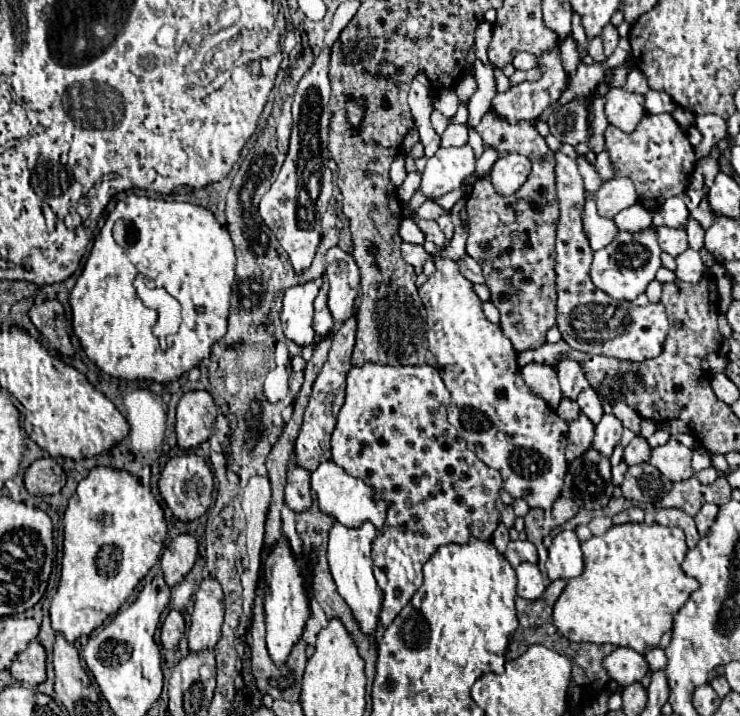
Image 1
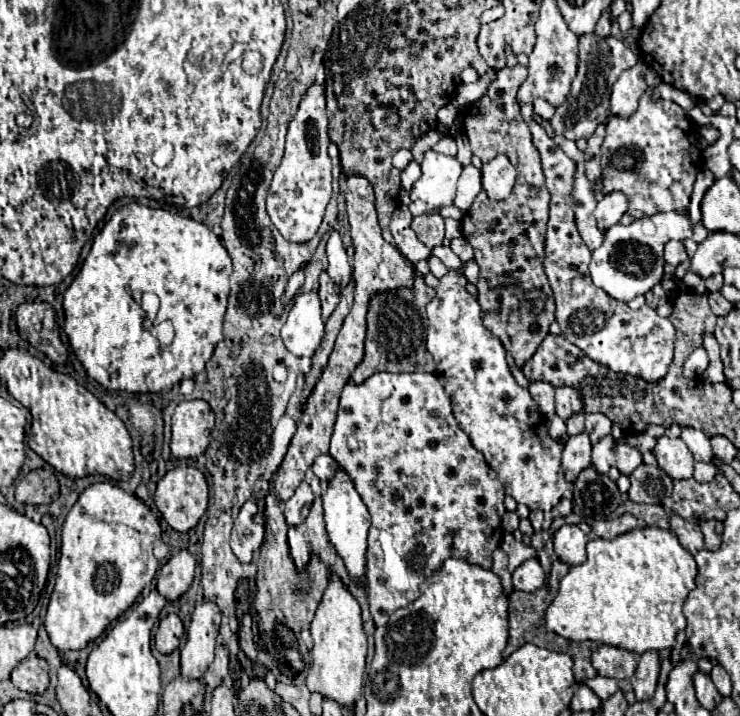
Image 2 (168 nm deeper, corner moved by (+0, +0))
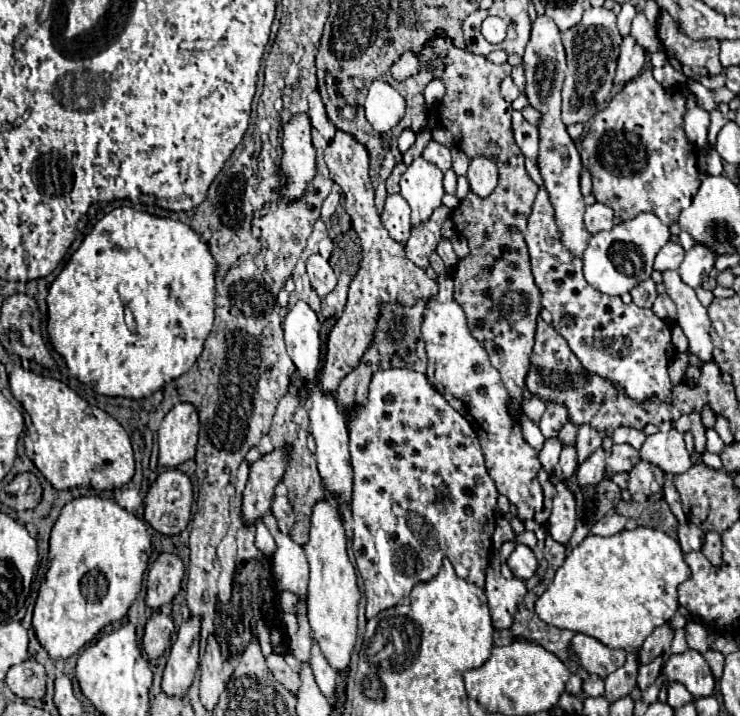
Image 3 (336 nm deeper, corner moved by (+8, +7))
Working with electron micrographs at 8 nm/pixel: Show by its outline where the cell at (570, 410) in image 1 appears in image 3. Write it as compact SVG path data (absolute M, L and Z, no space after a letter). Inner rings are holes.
M566 422L558 434L558 440L564 444L564 446L574 446L576 444L576 432L578 428L572 424L572 422Z

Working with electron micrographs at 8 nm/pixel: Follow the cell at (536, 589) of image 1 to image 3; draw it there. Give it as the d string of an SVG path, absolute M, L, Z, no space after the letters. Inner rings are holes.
M516 544L516 548L512 550L512 554L506 562L508 562L508 568L512 570L512 574L520 580L532 578L536 568L538 568L538 560L526 544Z

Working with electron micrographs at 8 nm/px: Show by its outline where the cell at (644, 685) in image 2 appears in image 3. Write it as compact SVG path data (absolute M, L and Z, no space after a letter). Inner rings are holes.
M666 622L664 626L658 626L658 628L646 638L646 642L642 644L642 648L638 650L640 664L648 664L648 662L654 660L656 656L660 656L664 650L668 650L670 644L672 644L672 638L674 638L674 630L672 630L670 622Z

